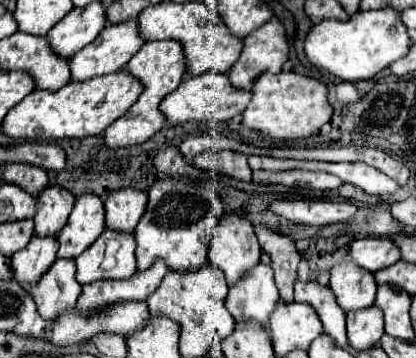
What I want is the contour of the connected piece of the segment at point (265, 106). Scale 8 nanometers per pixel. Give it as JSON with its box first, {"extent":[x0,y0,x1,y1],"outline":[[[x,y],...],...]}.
{"extent":[242,73,332,141],"outline":[[[264,73],[252,87],[252,99],[242,113],[242,125],[276,141],[296,141],[316,135],[332,117],[332,107],[326,99],[326,85],[298,73]]]}

